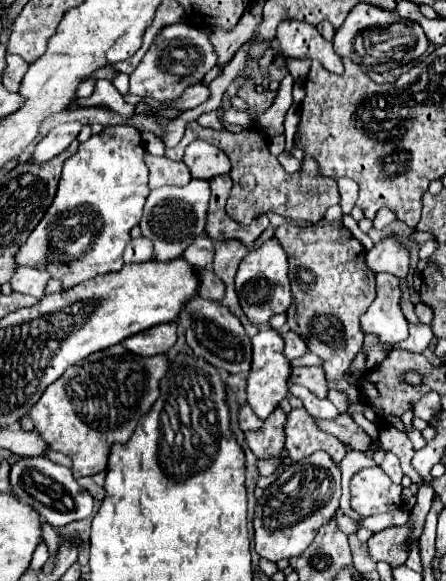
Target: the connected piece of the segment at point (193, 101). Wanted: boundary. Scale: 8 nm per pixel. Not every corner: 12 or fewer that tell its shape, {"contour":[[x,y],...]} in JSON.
{"contour":[[208,84],[184,90],[174,108],[196,108],[210,98]]}

